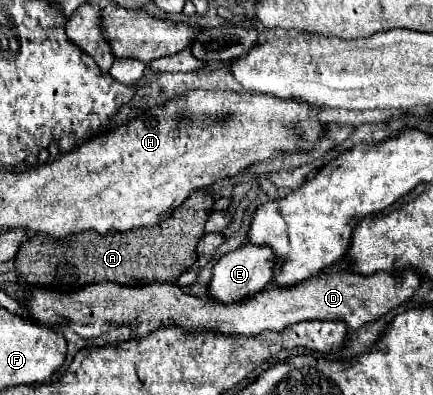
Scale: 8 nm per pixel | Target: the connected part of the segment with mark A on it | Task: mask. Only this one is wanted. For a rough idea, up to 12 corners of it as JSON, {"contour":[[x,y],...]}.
{"contour":[[194,191],[150,229],[28,237],[18,281],[174,283],[214,209]]}

